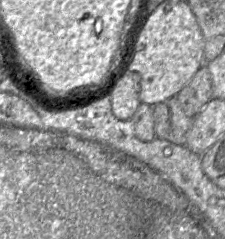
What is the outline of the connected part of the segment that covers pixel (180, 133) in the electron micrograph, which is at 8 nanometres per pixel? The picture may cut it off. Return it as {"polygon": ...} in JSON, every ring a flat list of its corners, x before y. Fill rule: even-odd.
{"polygon":[[177,97,153,106,155,136,177,145,184,145,185,135,192,125]]}

